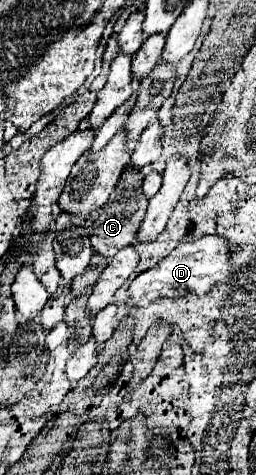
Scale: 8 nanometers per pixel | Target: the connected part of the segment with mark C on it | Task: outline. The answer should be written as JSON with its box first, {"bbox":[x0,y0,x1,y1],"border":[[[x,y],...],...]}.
{"bbox":[85,188,147,256],"border":[[[129,188],[129,190],[113,190],[111,196],[107,198],[107,202],[89,214],[89,218],[85,220],[87,226],[87,234],[91,238],[91,246],[95,250],[95,254],[99,256],[115,256],[119,250],[123,250],[125,246],[129,246],[137,234],[137,228],[145,216],[145,208],[147,208],[147,198],[143,196],[141,188]]]}

